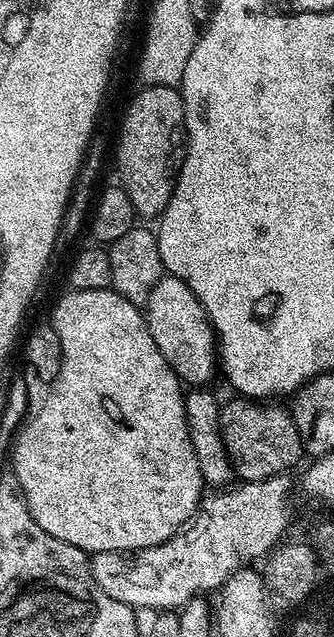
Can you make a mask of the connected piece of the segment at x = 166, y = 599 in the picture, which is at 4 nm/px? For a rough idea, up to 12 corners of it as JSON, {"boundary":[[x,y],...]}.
{"boundary":[[282,475],[210,492],[171,539],[92,554],[94,583],[177,611],[264,558],[289,525]]}

